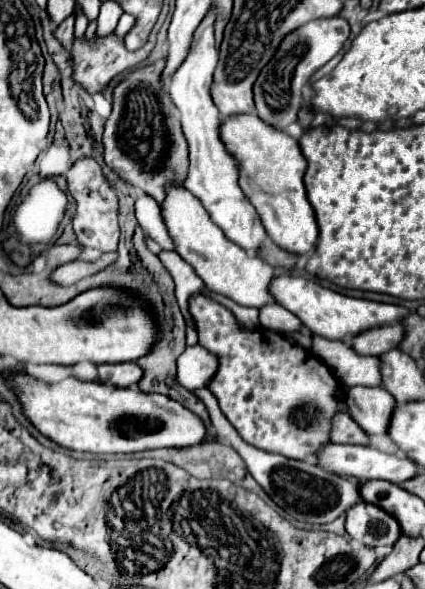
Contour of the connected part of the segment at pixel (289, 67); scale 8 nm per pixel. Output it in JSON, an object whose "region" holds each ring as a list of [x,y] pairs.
{"region":[[[341,17],[337,19],[315,19],[293,35],[283,39],[275,59],[261,71],[255,83],[255,107],[259,119],[277,129],[287,129],[297,121],[297,113],[303,105],[303,87],[311,81],[317,69],[321,69],[329,59],[333,59],[349,39],[349,23]]]}

